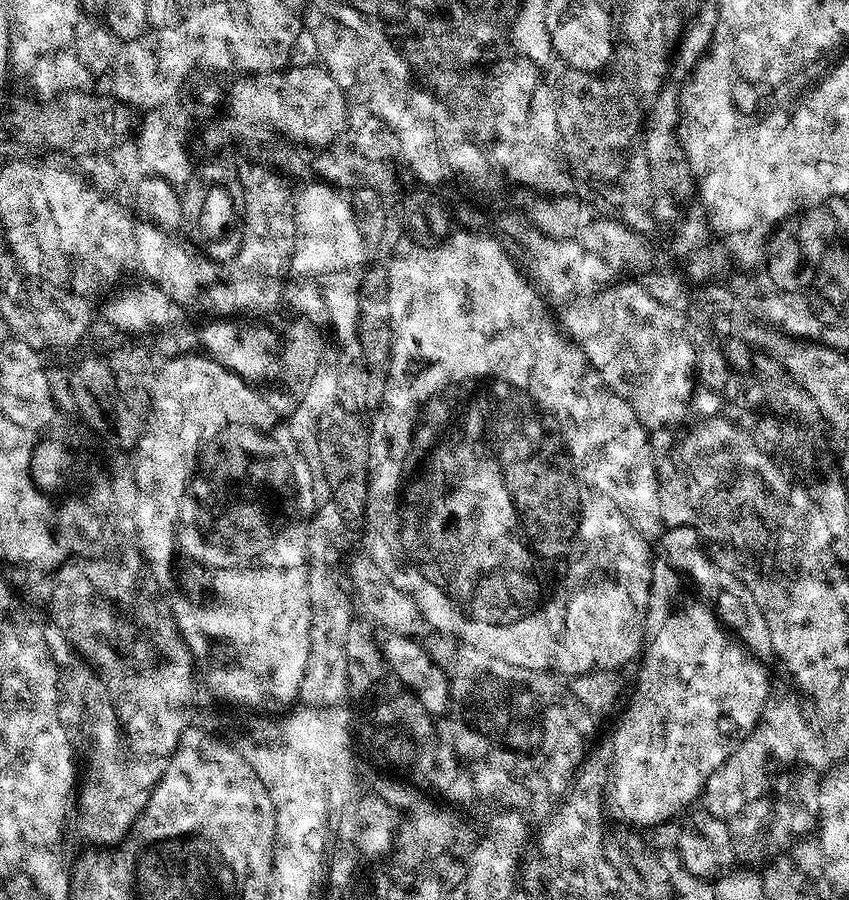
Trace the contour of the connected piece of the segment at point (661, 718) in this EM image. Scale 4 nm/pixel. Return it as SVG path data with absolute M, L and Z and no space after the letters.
M668 528L667 531L663 533L658 548L659 551L655 553L652 562L652 585L650 586L650 598L648 599L648 613L644 619L644 643L642 645L642 655L638 660L638 665L640 664L640 673L636 676L636 689L634 689L633 692L631 689L630 695L626 700L626 707L619 713L618 719L615 721L617 724L616 733L612 736L612 773L607 773L606 776L606 804L610 809L611 815L613 812L613 814L624 823L621 825L631 826L636 830L644 830L640 828L648 828L648 830L652 830L659 825L667 824L673 818L676 818L674 816L678 815L687 804L694 803L695 805L697 801L701 799L706 782L710 778L710 774L714 774L714 770L718 770L718 766L722 766L722 762L726 762L726 758L730 758L730 754L734 754L734 750L738 750L738 746L747 736L751 736L755 733L756 725L759 724L760 717L764 715L764 710L768 706L768 698L770 695L770 687L768 688L768 659L771 661L774 656L772 643L770 642L770 630L766 630L766 618L762 618L762 610L758 610L758 602L754 602L750 590L746 590L746 586L742 586L742 582L735 580L730 573L718 567L715 560L713 560L702 547L700 535L696 533L695 530L692 528Z

